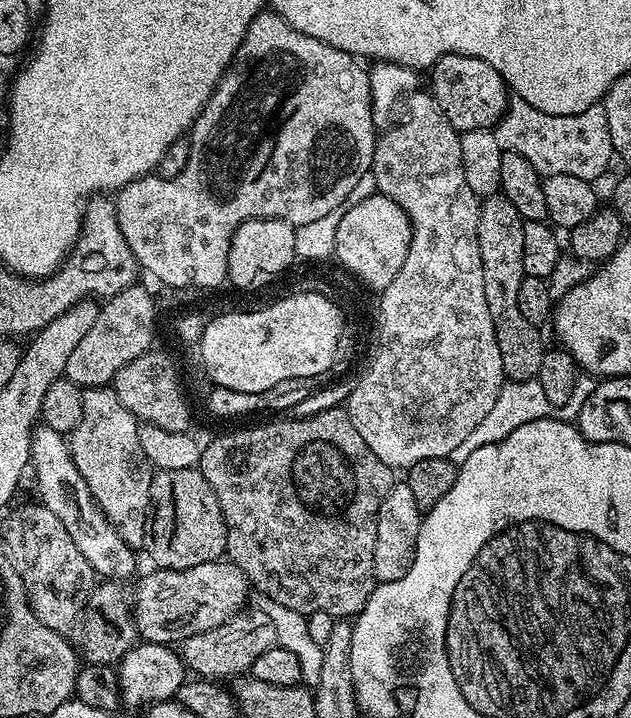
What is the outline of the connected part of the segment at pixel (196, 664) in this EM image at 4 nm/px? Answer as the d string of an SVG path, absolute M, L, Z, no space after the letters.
M245 610L238 616L231 616L226 622L202 634L194 634L182 641L184 663L192 668L200 678L224 678L220 676L239 677L247 673L258 654L266 654L266 650L277 647L274 634L274 622L266 618L264 612Z

